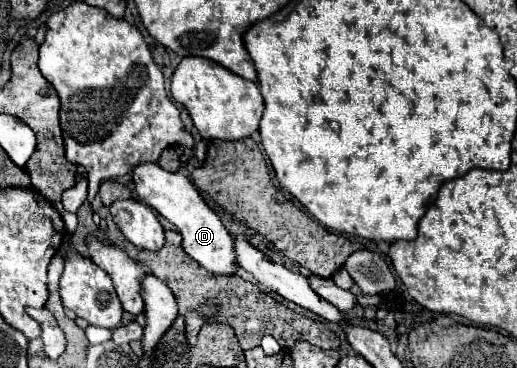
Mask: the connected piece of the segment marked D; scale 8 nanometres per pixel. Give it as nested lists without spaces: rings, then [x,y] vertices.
[[[143,163],[141,167],[135,167],[133,171],[135,191],[141,201],[145,201],[149,207],[157,209],[169,223],[173,223],[181,237],[183,237],[183,249],[185,253],[195,259],[203,269],[207,269],[213,275],[235,275],[239,265],[235,259],[235,247],[233,237],[221,223],[221,219],[209,209],[209,205],[203,201],[195,185],[179,173],[169,173],[153,163]]]

